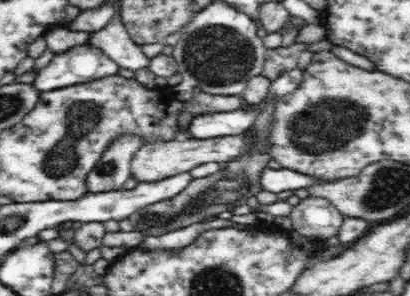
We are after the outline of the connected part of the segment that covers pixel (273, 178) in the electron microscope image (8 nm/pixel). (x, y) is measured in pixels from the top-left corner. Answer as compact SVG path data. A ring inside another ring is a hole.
M265 167L261 173L261 184L263 190L267 192L285 192L285 190L297 190L297 188L305 188L305 186L313 186L321 179L307 176L297 171L289 170L281 167L280 169L271 169Z

